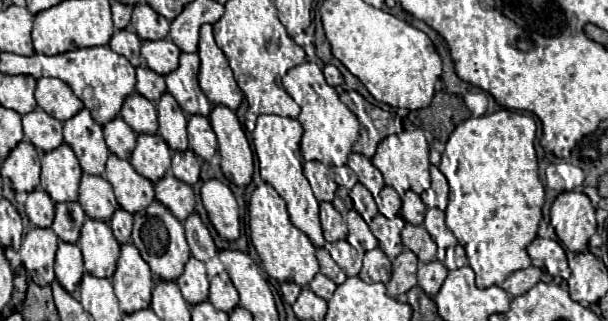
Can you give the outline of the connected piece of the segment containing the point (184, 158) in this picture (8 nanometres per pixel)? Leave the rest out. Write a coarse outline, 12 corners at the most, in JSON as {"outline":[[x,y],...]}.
{"outline":[[191,150],[173,154],[173,176],[193,186],[201,162]]}

